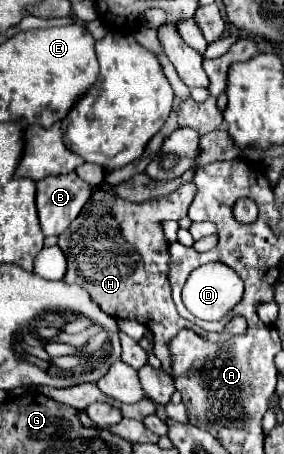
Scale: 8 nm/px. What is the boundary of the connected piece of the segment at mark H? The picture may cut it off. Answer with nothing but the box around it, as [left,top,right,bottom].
[59,182,229,372]

